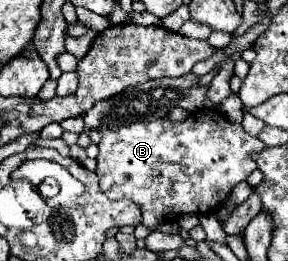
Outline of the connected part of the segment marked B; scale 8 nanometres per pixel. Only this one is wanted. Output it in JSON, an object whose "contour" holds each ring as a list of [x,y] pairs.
{"contour":[[[197,109],[185,121],[171,121],[167,117],[149,121],[149,123],[133,123],[121,127],[119,131],[101,129],[101,143],[97,155],[97,177],[101,183],[101,191],[109,199],[131,199],[139,205],[143,213],[143,225],[155,231],[165,221],[175,221],[177,215],[185,213],[211,213],[215,211],[237,183],[245,181],[257,169],[251,151],[263,151],[267,145],[245,133],[239,123],[231,123],[217,109]]]}

